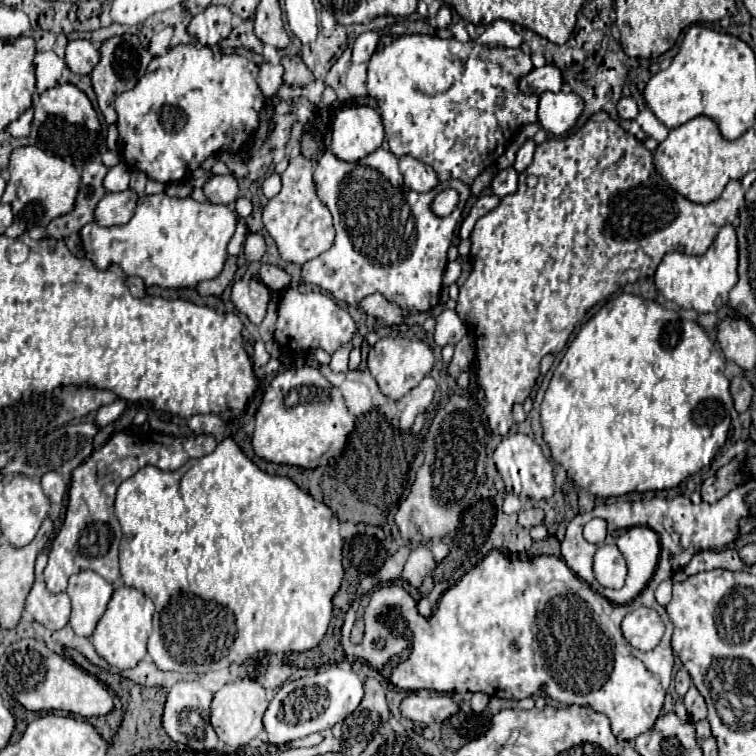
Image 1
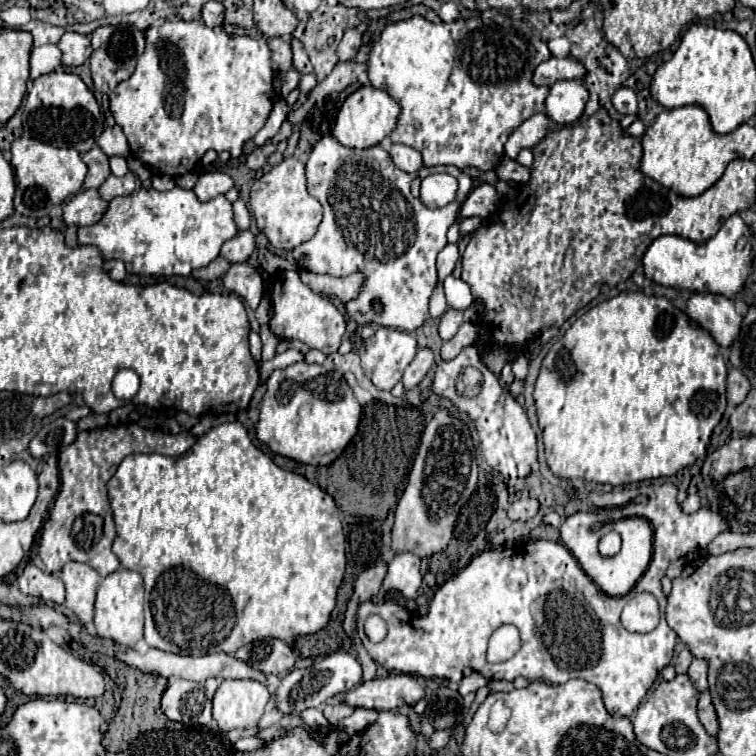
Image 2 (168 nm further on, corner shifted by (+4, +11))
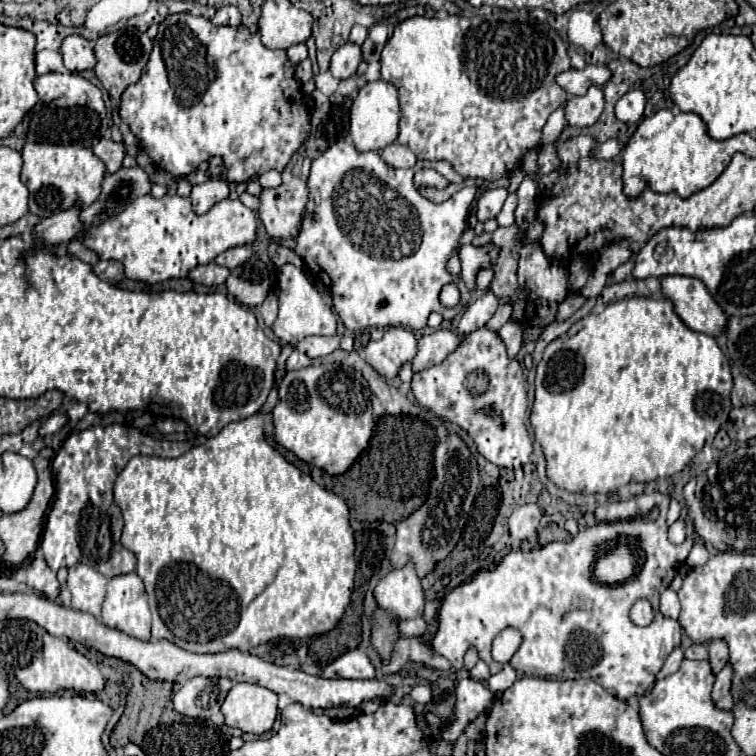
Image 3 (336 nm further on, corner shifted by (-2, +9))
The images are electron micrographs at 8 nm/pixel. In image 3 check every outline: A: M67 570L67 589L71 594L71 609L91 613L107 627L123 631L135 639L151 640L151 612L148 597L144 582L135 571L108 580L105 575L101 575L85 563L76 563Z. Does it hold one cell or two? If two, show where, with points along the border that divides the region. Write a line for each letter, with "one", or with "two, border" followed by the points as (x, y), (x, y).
A: two, border (109, 580), (100, 608), (101, 619)

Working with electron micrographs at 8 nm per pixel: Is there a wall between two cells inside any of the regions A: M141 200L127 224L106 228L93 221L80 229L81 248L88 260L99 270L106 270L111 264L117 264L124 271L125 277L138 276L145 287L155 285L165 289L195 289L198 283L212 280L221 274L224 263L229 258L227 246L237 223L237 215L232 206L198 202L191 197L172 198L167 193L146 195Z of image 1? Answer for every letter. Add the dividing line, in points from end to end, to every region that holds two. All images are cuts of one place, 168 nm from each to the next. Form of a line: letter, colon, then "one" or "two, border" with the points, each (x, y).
A: one

